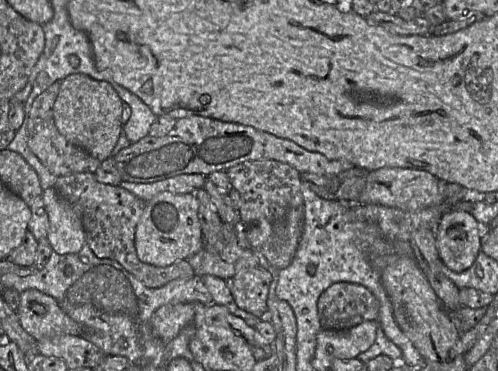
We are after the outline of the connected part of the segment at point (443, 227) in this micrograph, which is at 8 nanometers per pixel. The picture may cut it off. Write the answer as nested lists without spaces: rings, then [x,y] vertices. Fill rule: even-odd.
[[[447,210],[436,231],[436,247],[442,263],[454,272],[469,269],[481,251],[482,227],[468,212]]]

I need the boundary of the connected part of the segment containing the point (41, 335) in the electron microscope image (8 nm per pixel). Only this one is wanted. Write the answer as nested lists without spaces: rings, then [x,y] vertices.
[[[36,289],[20,293],[17,316],[23,330],[36,341],[59,335],[82,336],[82,326],[70,318],[58,302]]]

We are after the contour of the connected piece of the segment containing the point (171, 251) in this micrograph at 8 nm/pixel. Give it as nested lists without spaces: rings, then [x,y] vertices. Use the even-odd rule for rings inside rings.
[[[163,192],[150,199],[137,223],[135,249],[139,260],[157,267],[166,267],[187,260],[204,247],[198,219],[199,202],[192,193]]]

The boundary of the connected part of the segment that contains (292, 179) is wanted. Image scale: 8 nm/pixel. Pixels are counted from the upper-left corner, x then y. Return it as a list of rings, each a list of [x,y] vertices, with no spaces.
[[[275,160],[246,161],[225,172],[232,188],[240,194],[241,205],[238,216],[240,223],[244,226],[249,226],[259,220],[279,222],[285,218],[291,208],[303,205],[300,173],[287,163]]]

